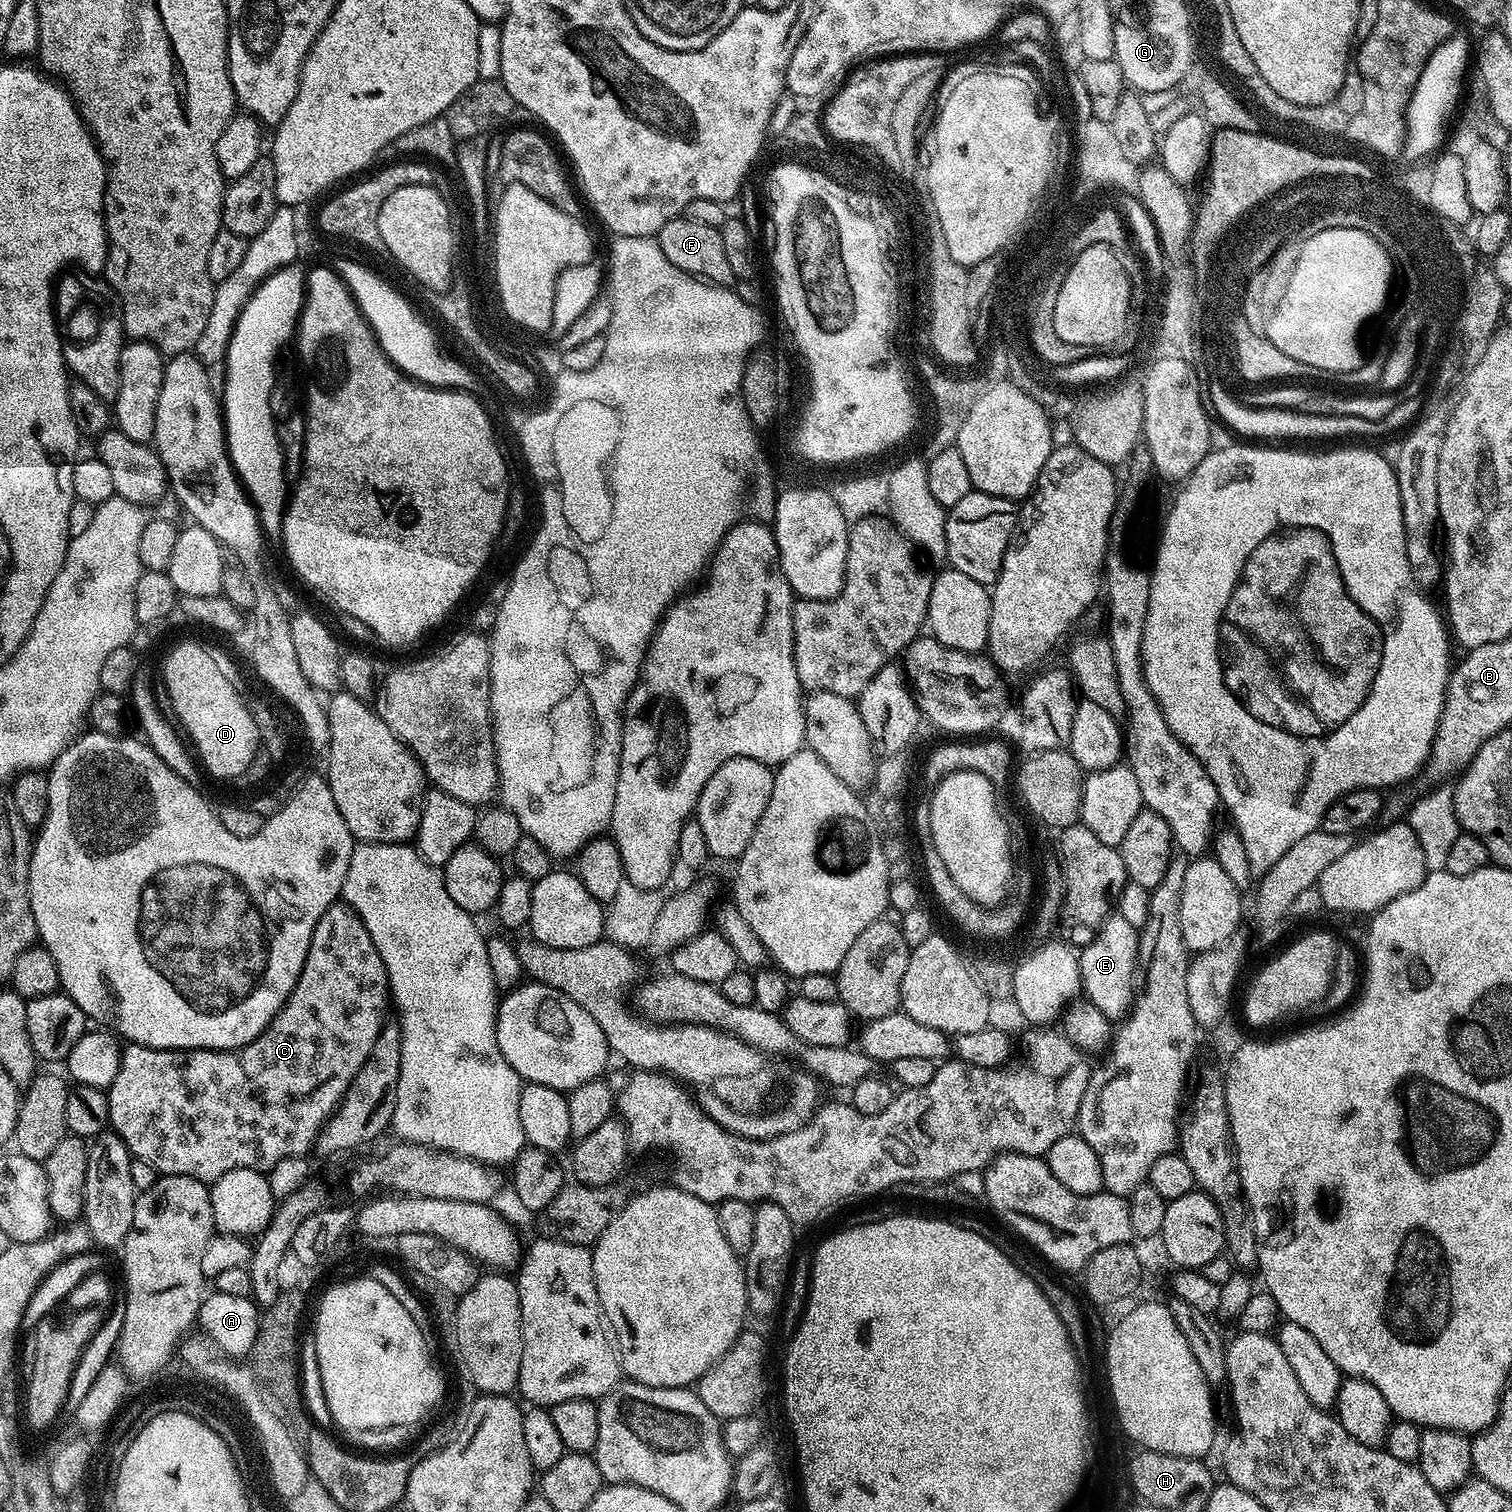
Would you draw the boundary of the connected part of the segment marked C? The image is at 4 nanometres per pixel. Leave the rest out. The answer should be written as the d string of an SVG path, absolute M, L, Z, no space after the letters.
M337 902L331 904L326 910L326 914L322 914L322 918L318 918L318 926L314 926L314 934L310 938L310 950L306 954L306 962L302 966L302 974L298 978L298 982L294 986L294 990L290 994L290 998L284 1001L282 1010L278 1015L272 1019L272 1022L266 1026L264 1030L256 1033L256 1037L250 1041L246 1046L241 1048L151 1048L150 1046L142 1046L141 1044L133 1044L131 1042L123 1045L120 1053L120 1065L118 1066L118 1074L114 1074L114 1082L106 1091L108 1094L108 1123L111 1131L115 1132L123 1144L128 1147L128 1153L131 1154L133 1160L141 1160L146 1162L149 1166L154 1166L154 1170L160 1176L189 1176L195 1180L200 1180L206 1185L215 1184L218 1178L222 1178L222 1174L230 1174L230 1170L238 1170L239 1168L249 1168L255 1172L267 1173L268 1169L274 1166L274 1162L282 1162L282 1158L290 1158L291 1156L308 1156L316 1147L316 1140L319 1139L320 1133L324 1129L324 1125L331 1119L333 1113L340 1107L340 1101L343 1100L344 1095L348 1093L348 1088L354 1082L354 1078L362 1070L364 1063L370 1058L370 1050L374 1050L374 1042L378 1042L380 1032L383 1030L386 1017L384 1015L390 1010L390 989L388 986L388 975L386 974L386 966L382 962L382 958L378 954L378 950L374 946L374 942L370 938L370 934L366 930L366 926L362 922L362 918L358 918L358 914L354 909L346 903Z

